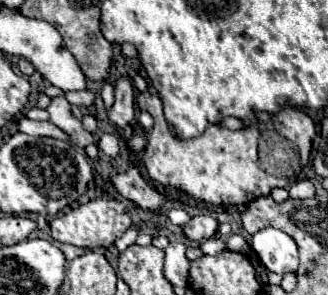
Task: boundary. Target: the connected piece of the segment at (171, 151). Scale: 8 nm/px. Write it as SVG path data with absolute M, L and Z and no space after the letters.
M145 91L137 99L139 109L145 109L153 115L155 125L149 133L149 143L143 153L143 163L149 177L165 187L177 187L189 193L195 199L213 205L241 205L249 203L261 195L269 195L273 187L289 187L293 179L289 177L273 177L265 173L257 163L257 137L259 131L255 125L231 131L225 125L209 125L199 137L193 139L177 139L171 135L165 115L163 101L159 93Z

